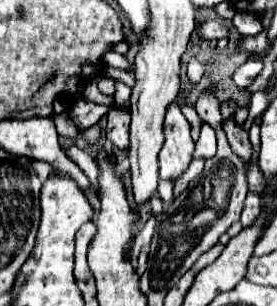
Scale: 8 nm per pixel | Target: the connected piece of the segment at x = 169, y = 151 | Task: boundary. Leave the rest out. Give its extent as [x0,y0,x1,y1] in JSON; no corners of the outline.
[160,101,194,179]

